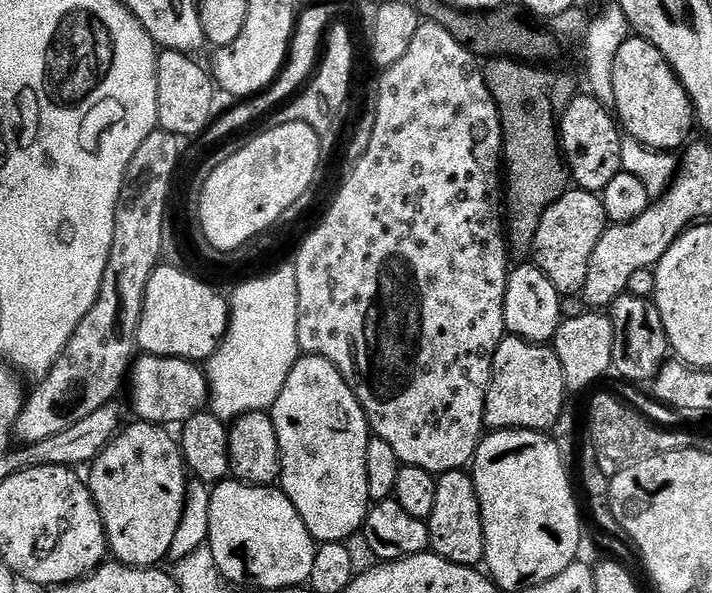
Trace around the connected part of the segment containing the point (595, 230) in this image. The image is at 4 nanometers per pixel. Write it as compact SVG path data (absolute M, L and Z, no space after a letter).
M577 188L568 189L543 212L538 222L531 250L536 267L547 269L549 260L556 264L556 268L547 269L548 277L555 284L564 286L567 280L573 280L576 286L582 285L592 251L602 238L607 224L603 199L597 193Z

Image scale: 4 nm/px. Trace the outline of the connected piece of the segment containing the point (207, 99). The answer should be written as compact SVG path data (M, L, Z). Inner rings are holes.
M163 49L156 59L158 82L157 127L179 138L201 135L212 120L212 102L216 90L211 75L187 53Z

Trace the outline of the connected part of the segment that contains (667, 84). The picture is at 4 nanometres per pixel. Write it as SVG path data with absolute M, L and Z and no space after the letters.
M629 38L622 42L612 66L610 99L616 103L619 127L637 143L671 154L689 143L688 131L694 128L692 104L666 58L648 40Z

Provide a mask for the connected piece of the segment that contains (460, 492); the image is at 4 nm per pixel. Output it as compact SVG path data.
M467 471L442 472L436 476L434 508L426 521L431 551L458 566L476 568L484 558L484 527L476 487Z

